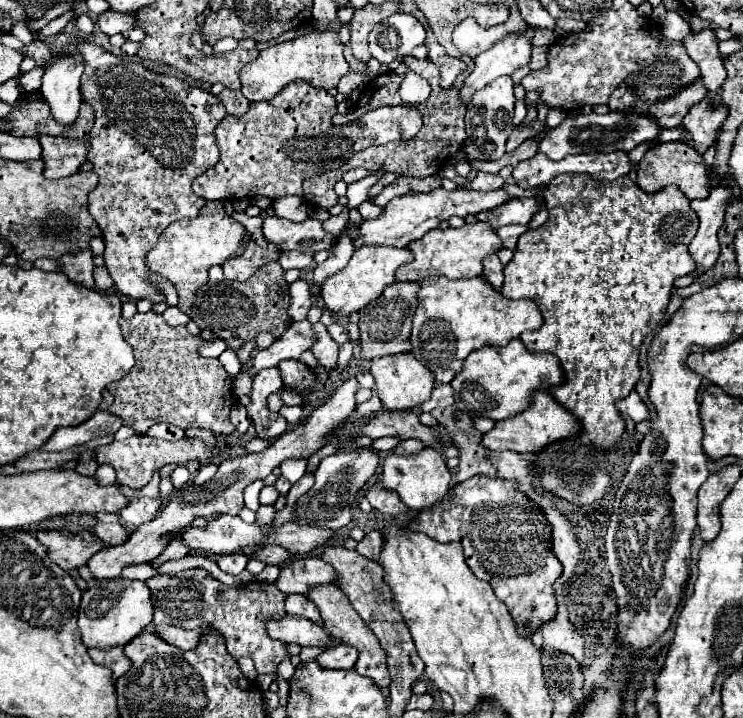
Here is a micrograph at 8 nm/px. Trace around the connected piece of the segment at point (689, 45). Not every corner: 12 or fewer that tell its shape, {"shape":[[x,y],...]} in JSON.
{"shape":[[713,28],[683,40],[709,94],[721,90],[725,68]]}

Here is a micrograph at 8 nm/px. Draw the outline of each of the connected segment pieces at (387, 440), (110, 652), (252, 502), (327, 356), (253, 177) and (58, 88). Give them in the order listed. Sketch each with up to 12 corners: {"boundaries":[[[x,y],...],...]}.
{"boundaries":[[[397,437],[374,440],[371,449],[392,451],[401,440]],[[123,646],[89,648],[95,664],[119,678],[131,668]],[[257,480],[245,488],[244,503],[257,512],[259,493],[263,480]],[[321,322],[313,328],[317,342],[311,348],[319,366],[337,370],[339,346]],[[291,82],[215,130],[205,200],[303,196],[355,152],[411,140],[413,106],[331,122],[329,92]],[[55,56],[41,94],[57,124],[77,120],[83,64]]]}

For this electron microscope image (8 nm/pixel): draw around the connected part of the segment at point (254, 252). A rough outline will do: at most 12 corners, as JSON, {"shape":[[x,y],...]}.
{"shape":[[249,238],[243,254],[227,260],[229,280],[247,280],[257,268],[279,258],[269,244],[261,248]]}

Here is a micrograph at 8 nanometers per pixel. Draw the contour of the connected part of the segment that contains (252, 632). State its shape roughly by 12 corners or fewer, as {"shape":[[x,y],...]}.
{"shape":[[203,568],[147,580],[153,624],[225,636],[233,658],[259,674],[289,656],[265,620],[285,612],[285,594],[249,594]]}

